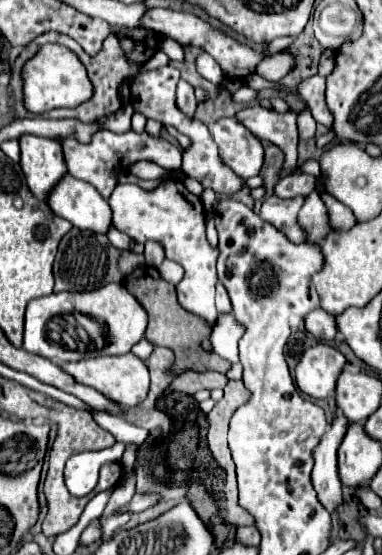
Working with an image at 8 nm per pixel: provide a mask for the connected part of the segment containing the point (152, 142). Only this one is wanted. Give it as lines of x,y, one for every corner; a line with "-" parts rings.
97,132
97,136
93,136
91,144
79,144
73,138
67,140
59,140
63,144
63,154
65,154
65,164
69,168
69,174
89,182
97,188
97,192
107,200
113,192
113,188
117,186
117,174
123,174
129,170
131,164
139,162
139,160
156,160
156,163
173,172
181,168
181,156
183,150
179,146
173,146
171,142
163,140
161,136
151,136
149,132
125,132
125,134
113,134
113,132

